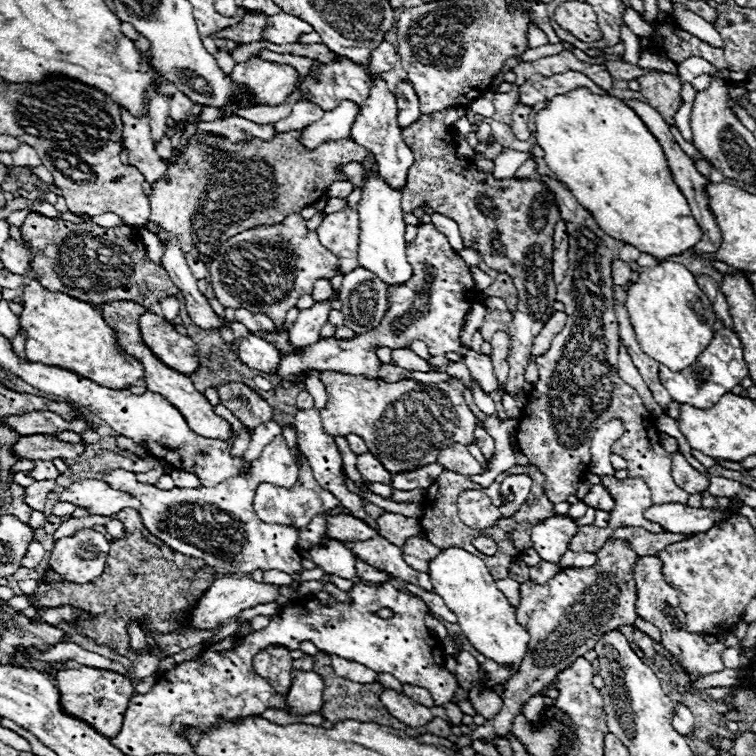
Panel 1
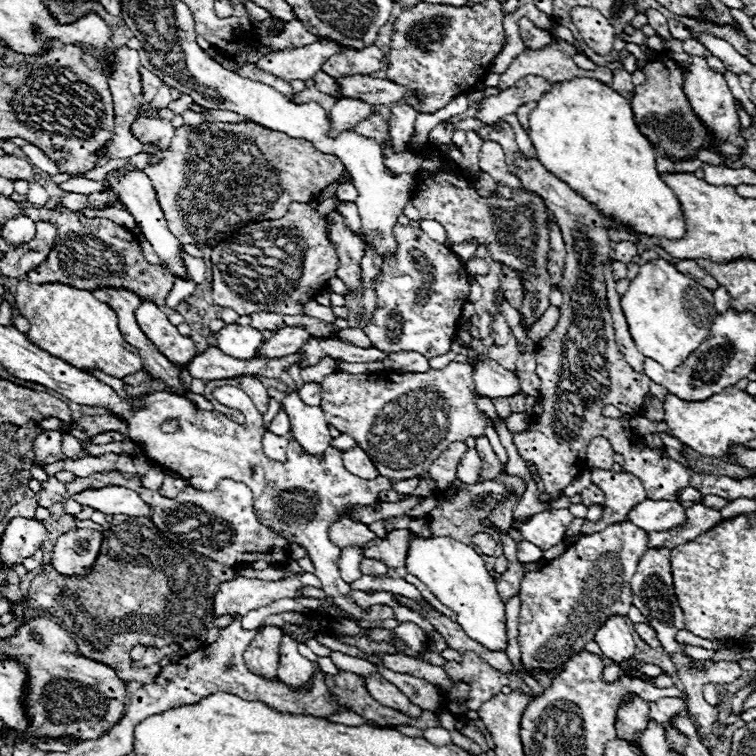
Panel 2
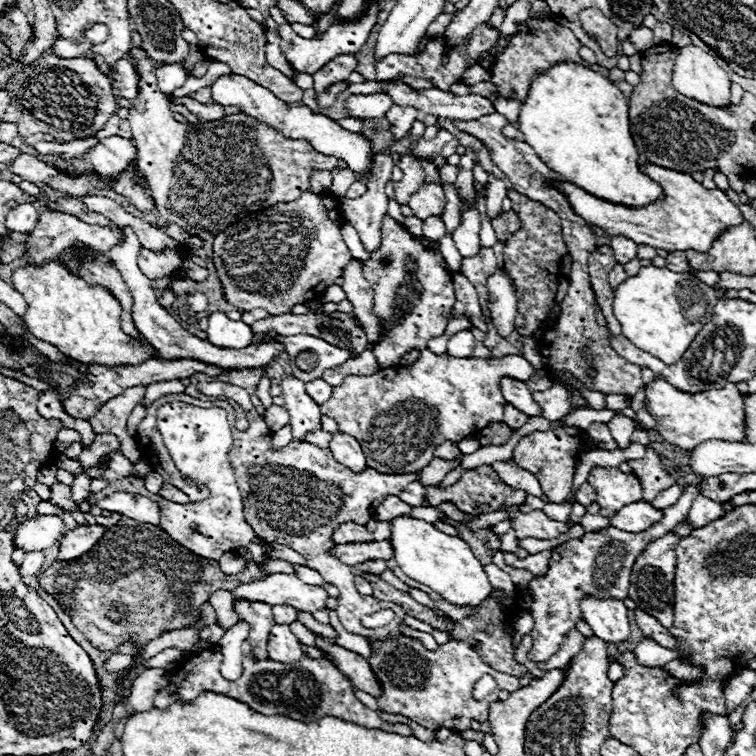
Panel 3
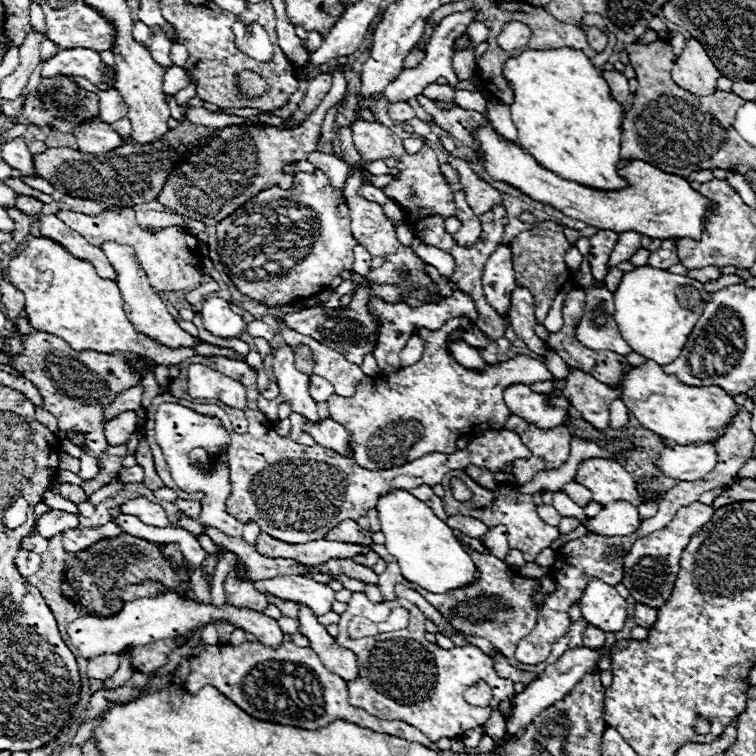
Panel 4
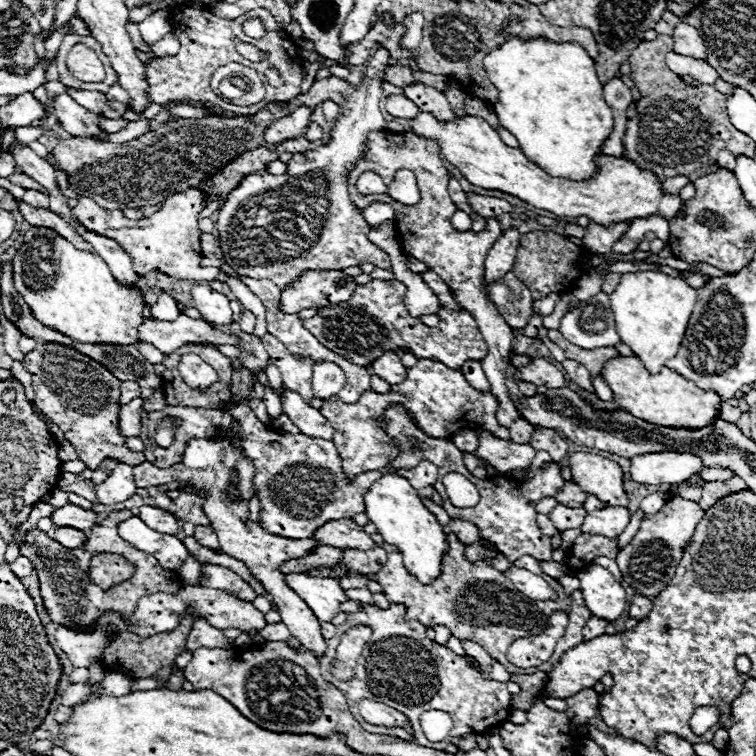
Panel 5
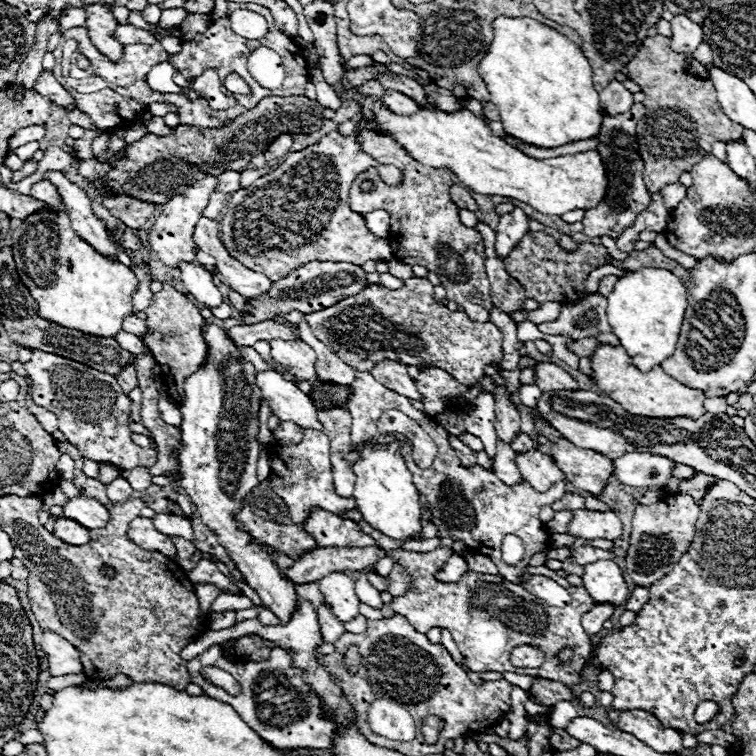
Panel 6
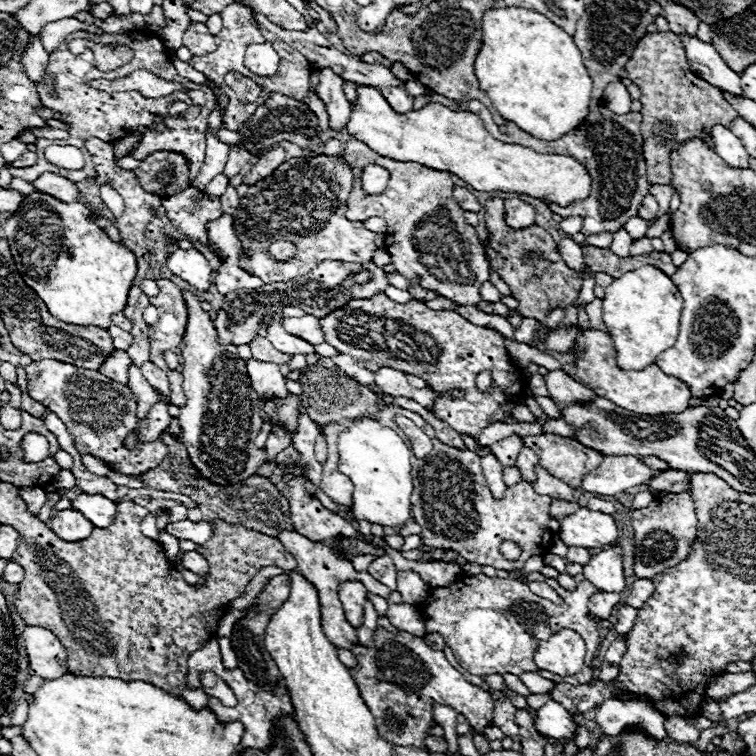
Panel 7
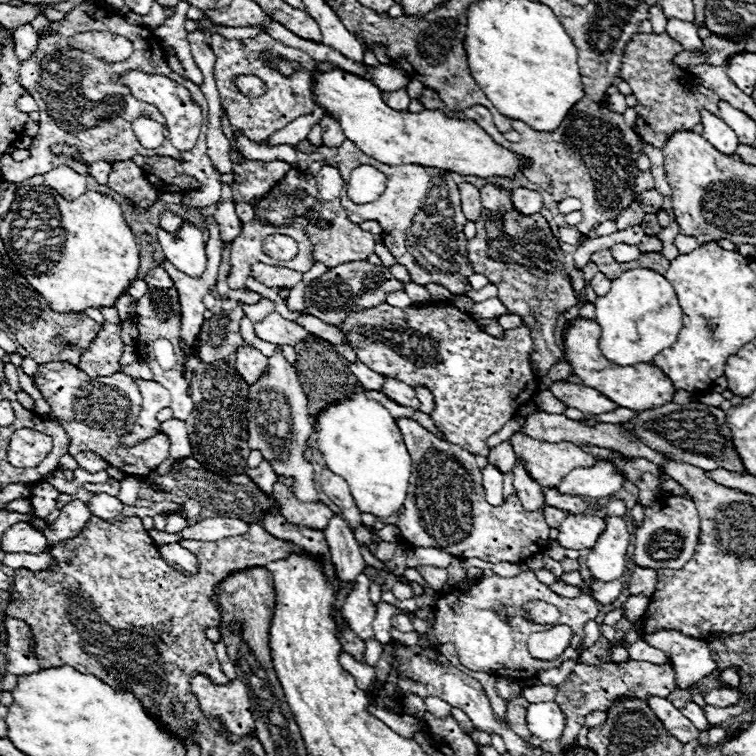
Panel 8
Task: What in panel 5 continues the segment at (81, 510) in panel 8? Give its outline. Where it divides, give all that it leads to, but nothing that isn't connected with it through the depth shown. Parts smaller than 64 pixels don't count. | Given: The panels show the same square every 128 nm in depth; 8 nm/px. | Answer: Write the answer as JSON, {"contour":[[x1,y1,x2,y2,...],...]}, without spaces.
{"contour":[[60,526,60,528,56,528,54,540,58,540,66,548,78,548,86,542,86,534,82,530,74,530,70,526]]}

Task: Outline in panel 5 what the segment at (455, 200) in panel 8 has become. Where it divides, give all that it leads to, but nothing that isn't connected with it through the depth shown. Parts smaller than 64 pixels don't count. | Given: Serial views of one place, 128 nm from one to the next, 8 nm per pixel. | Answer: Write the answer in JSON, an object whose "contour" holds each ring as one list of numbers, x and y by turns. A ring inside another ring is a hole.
{"contour":[[380,130,380,132,370,132,368,134,368,148,370,154,358,162,358,168,350,174,350,184,348,184,348,192,350,192,350,200,354,206,358,208,366,208,370,206,370,202,386,202,394,208,394,224,396,224,396,236,402,242,402,248,406,254,414,256,416,260,424,262,430,270,434,270,456,294,456,302,466,308,472,318,478,322,490,350,486,354,486,358,482,360,482,370,492,386,492,394,498,400,498,410,496,410,496,420,500,426,510,426,512,422,516,422,520,418,520,412,516,410,512,396,506,388,506,372,510,368,508,362,508,352,510,352,510,344,512,344,512,330,510,326,502,320,502,316,498,314,496,306,492,304,492,300,488,298,488,284,484,280,484,260,488,250,492,248,492,244,498,240,502,228,494,218,487,218,486,232,474,233,458,232,454,230,450,218,452,214,458,210,454,206,454,202,448,196,448,180,450,180,450,172,446,170,444,162,440,160,440,152,438,146,430,140,418,138,412,132,406,134,396,134,392,130],[406,168,412,170,416,180,418,180,418,190,420,190,420,202,406,206,396,202,390,194,370,194,370,196,362,196,356,188,356,180,362,172,376,172,384,184,392,184,394,180,394,172],[416,214,426,214,426,216,416,216]]}

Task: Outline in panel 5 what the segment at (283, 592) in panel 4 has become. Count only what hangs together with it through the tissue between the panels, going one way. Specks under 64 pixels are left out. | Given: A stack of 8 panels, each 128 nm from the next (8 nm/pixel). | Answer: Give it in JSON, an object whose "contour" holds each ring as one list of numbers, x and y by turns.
{"contour":[[288,574,286,582,324,622,340,614,340,604,348,602,338,578,314,578,308,574]]}

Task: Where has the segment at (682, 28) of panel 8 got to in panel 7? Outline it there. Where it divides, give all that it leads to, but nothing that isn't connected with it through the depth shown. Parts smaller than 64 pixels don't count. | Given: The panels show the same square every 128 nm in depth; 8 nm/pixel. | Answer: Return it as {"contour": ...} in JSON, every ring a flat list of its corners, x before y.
{"contour":[[678,34,678,38,684,44,690,70,694,70,698,78,714,86,720,86,720,90,730,90,730,94,742,94,740,76,726,66,726,62,718,56,712,44,706,44,696,36,686,36,686,34]]}

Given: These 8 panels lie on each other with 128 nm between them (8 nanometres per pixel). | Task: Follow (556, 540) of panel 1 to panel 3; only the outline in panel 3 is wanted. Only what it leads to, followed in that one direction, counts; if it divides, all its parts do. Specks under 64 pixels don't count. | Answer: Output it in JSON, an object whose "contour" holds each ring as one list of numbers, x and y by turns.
{"contour":[[500,506,500,510,508,510,508,520,516,532,516,538,538,538,538,540,552,540,560,534,568,532,564,522,550,520,542,510,520,512,518,506]]}

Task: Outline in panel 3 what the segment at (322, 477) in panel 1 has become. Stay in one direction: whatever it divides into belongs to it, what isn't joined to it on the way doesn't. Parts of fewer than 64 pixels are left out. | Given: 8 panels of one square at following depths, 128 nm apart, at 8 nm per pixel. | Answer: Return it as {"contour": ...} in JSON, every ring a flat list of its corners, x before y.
{"contour":[[292,374,282,376,282,394,276,396,272,402,286,408,290,414,290,426,294,438,302,440,302,434,320,428,320,406,306,394,304,382,294,378]]}

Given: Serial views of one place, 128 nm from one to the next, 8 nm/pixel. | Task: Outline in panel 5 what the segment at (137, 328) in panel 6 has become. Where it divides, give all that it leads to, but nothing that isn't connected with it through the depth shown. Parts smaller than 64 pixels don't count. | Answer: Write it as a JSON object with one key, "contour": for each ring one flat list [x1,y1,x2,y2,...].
{"contour":[[180,314,172,322,142,320,142,324,138,326,138,338,154,344,162,354,170,354,188,342,214,342,230,346,236,346,240,342,238,336,224,334,212,328,208,322,194,320,184,314]]}

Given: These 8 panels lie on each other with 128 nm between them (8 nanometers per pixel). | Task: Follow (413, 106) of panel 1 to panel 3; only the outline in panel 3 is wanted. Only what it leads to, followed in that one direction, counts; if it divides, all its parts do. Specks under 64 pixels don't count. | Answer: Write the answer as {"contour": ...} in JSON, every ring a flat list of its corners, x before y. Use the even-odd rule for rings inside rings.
{"contour":[[396,104,388,110,386,118,394,126,392,132,394,132,396,138,402,138,406,132,410,132,410,128,412,128,412,124,416,120,416,112,418,110,410,108,410,106,396,106],[380,152,374,164,372,174,368,176,368,192,362,198,342,198,342,218,350,222,368,252,378,248,380,242,380,222,388,208,388,198,384,194,384,186,392,176,392,158,390,152]]}

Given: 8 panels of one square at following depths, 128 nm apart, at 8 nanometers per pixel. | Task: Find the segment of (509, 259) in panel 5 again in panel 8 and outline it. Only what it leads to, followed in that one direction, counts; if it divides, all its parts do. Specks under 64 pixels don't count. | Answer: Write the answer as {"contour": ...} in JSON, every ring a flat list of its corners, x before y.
{"contour":[[516,188,512,192,512,202,516,210,522,210,522,214,536,214,544,206,542,194,538,190,528,190,528,188]]}

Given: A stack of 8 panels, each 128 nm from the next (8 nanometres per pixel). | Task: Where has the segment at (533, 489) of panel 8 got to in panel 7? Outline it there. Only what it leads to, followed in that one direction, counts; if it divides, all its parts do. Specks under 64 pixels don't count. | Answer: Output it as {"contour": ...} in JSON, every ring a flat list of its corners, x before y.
{"contour":[[522,448,518,458,516,458,516,468,520,470,520,476,524,482,534,482,536,480,536,472,534,472,534,466,538,464,538,458,536,458,536,452,530,450,530,448]]}

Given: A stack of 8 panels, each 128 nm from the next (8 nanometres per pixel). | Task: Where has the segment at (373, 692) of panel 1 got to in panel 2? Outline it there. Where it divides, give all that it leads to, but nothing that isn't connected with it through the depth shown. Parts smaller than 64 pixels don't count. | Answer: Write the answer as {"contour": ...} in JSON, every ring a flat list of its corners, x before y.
{"contour":[[340,672,340,676,328,676,328,686,330,692,334,696,338,696,346,706,350,706,352,712,360,714,362,718,374,720,380,726,394,726,394,724,410,724,416,728,430,728,430,726,440,726,438,720,434,720,434,716,430,712,422,712,420,718,410,718,404,712,398,712,394,708,382,706,380,702,376,702,366,686,364,686,364,678,354,674,354,672]]}

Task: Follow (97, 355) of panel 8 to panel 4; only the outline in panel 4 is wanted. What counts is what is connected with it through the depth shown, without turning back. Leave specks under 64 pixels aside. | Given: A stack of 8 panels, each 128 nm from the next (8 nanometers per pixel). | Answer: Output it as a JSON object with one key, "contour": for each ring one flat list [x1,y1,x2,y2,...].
{"contour":[[132,386,132,388,124,390,110,406,106,406,104,420,108,422,110,418,114,418,114,416,118,416,120,412,126,412,126,410,138,410,140,400,142,400,142,386]]}

